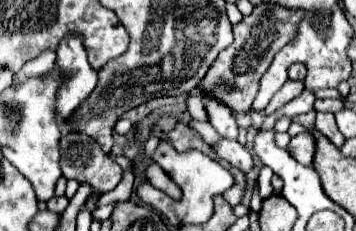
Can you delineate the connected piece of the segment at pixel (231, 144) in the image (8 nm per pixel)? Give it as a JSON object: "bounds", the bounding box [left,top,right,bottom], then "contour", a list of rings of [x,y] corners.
{"bounds":[214,139,254,173],"contour":[[[222,139],[220,143],[214,145],[214,149],[216,149],[216,153],[222,159],[226,159],[230,165],[238,167],[240,171],[244,171],[244,173],[252,171],[254,159],[252,159],[250,151],[244,145],[240,145],[238,141],[234,141],[234,139]]]}

